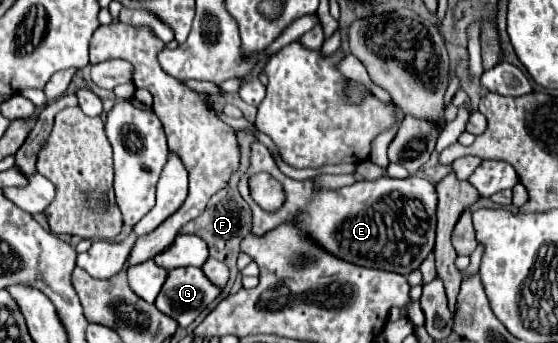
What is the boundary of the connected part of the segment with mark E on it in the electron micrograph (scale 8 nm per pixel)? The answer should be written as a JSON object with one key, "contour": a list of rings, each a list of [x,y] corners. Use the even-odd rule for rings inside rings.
{"contour":[[[254,140],[250,144],[250,166],[238,182],[238,192],[250,204],[250,232],[254,236],[264,236],[280,224],[294,224],[306,238],[324,248],[328,254],[352,262],[356,266],[388,270],[408,276],[426,260],[426,256],[434,248],[438,198],[434,184],[420,176],[408,176],[404,180],[384,176],[378,180],[354,182],[352,186],[344,186],[338,190],[318,188],[314,180],[296,182],[284,176],[274,164],[268,148]],[[256,172],[270,172],[288,192],[286,204],[274,214],[268,214],[258,204],[250,202],[248,178]]]}

